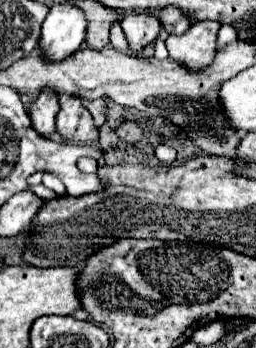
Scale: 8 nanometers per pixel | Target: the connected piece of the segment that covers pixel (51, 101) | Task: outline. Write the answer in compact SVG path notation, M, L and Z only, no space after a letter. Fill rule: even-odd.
M50 89L42 90L30 104L32 128L42 136L50 136L52 132L56 132L56 115L59 108L57 94Z

